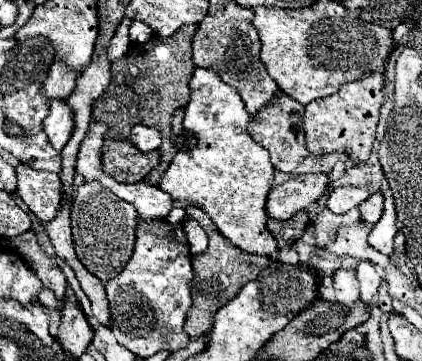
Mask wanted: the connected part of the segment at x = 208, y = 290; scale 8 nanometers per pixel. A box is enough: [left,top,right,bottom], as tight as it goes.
[186,225,270,337]

